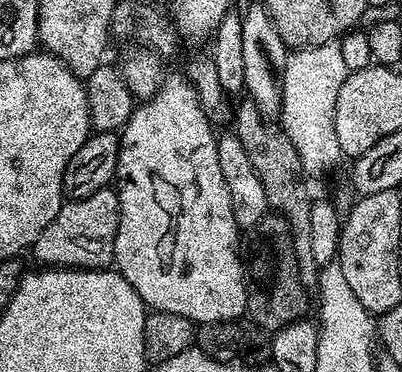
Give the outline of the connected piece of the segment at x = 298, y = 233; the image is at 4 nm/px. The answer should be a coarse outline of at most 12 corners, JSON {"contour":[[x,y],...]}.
{"contour":[[250,102],[234,109],[268,205],[287,219],[304,288],[319,283],[309,246],[313,200],[282,127]]}

